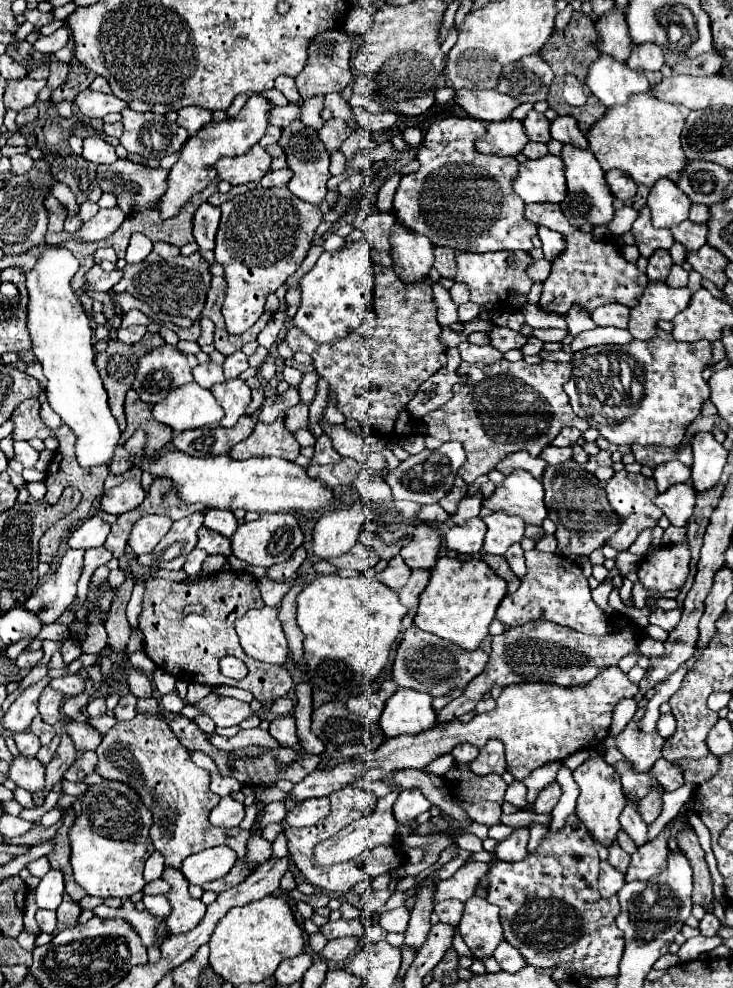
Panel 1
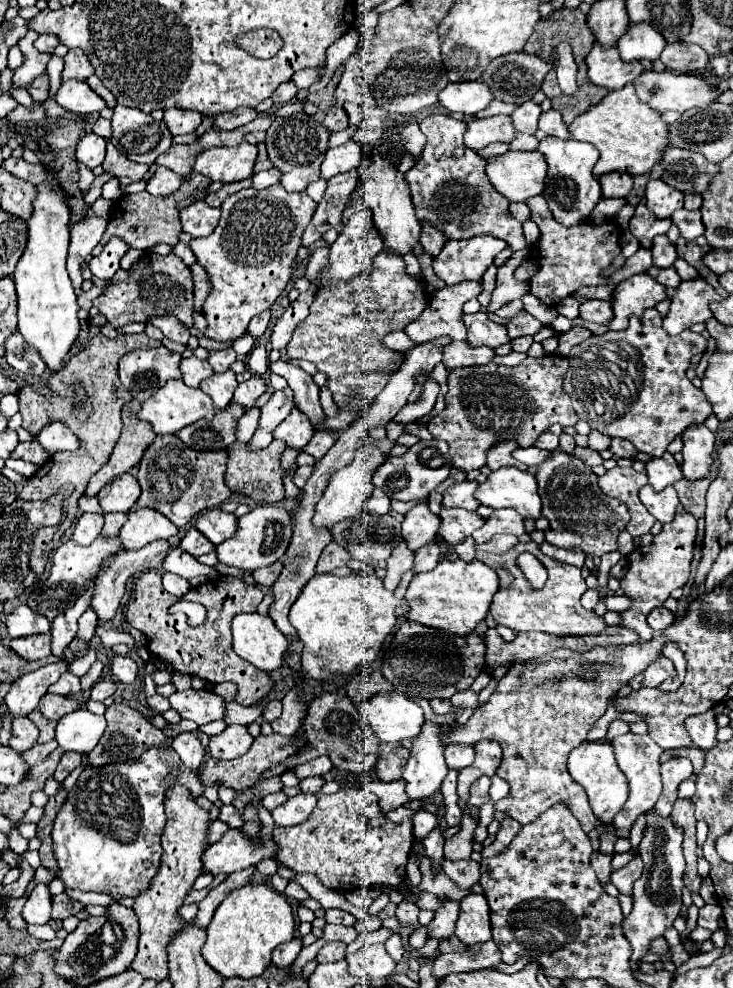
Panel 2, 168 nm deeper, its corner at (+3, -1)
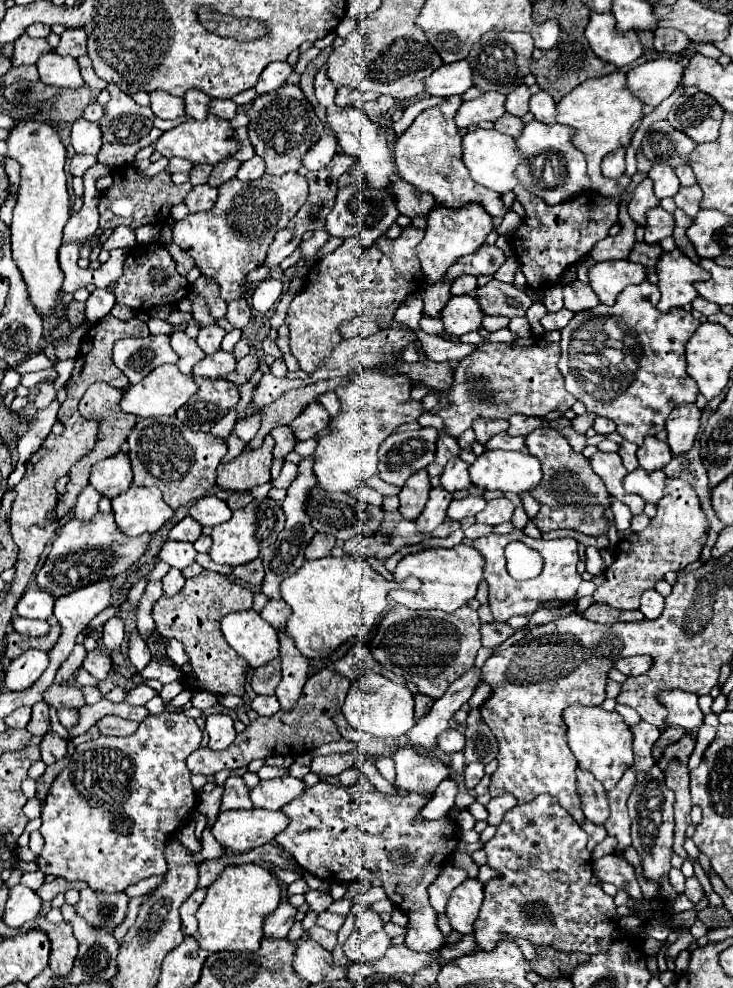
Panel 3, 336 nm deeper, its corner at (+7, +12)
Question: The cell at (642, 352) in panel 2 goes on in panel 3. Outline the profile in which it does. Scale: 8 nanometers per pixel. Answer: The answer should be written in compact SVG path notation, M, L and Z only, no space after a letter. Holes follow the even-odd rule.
M645 279L641 285L629 285L629 289L623 289L613 307L599 303L593 309L579 311L565 329L561 329L559 371L565 377L567 391L583 401L587 411L615 421L617 433L635 445L641 445L647 435L657 435L665 427L671 409L679 403L693 403L699 393L695 381L685 371L685 343L699 327L699 319L685 309L661 313L655 307L659 299L658 286Z

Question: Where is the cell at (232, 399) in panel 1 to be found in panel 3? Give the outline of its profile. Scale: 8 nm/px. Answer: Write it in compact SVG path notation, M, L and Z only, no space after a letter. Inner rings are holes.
M219 349L217 353L203 357L193 367L193 375L203 375L203 377L209 377L209 379L223 379L233 369L235 369L235 357L233 357L233 353L227 353L227 351Z

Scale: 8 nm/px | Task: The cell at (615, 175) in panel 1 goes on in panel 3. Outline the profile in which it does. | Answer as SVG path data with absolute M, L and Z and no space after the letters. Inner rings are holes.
M615 149L603 159L603 175L609 179L619 179L625 173L625 149Z

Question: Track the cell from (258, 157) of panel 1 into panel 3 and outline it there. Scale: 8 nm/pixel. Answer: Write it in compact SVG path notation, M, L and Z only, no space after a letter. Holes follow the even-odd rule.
M209 113L209 117L205 121L195 121L195 119L187 119L181 125L165 131L159 139L157 139L157 151L171 159L171 157L183 157L189 159L191 163L209 163L215 165L219 161L223 161L225 157L233 155L239 149L237 141L233 139L233 127L229 125L229 121L221 121L219 117L213 117Z

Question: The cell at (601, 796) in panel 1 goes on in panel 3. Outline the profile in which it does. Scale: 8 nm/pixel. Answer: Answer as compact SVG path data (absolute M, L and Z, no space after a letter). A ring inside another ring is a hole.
M569 705L563 711L563 719L567 723L567 743L577 757L579 767L591 771L605 789L615 787L629 765L633 765L633 733L629 733L629 725L623 721L623 717L615 711L605 711L603 707Z

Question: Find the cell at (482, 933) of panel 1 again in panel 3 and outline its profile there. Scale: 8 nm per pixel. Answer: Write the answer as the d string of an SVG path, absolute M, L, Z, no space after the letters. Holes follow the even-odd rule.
M465 879L451 893L451 899L445 907L445 915L449 915L449 923L457 933L465 935L473 931L473 923L483 903L483 889L485 885L479 879Z

